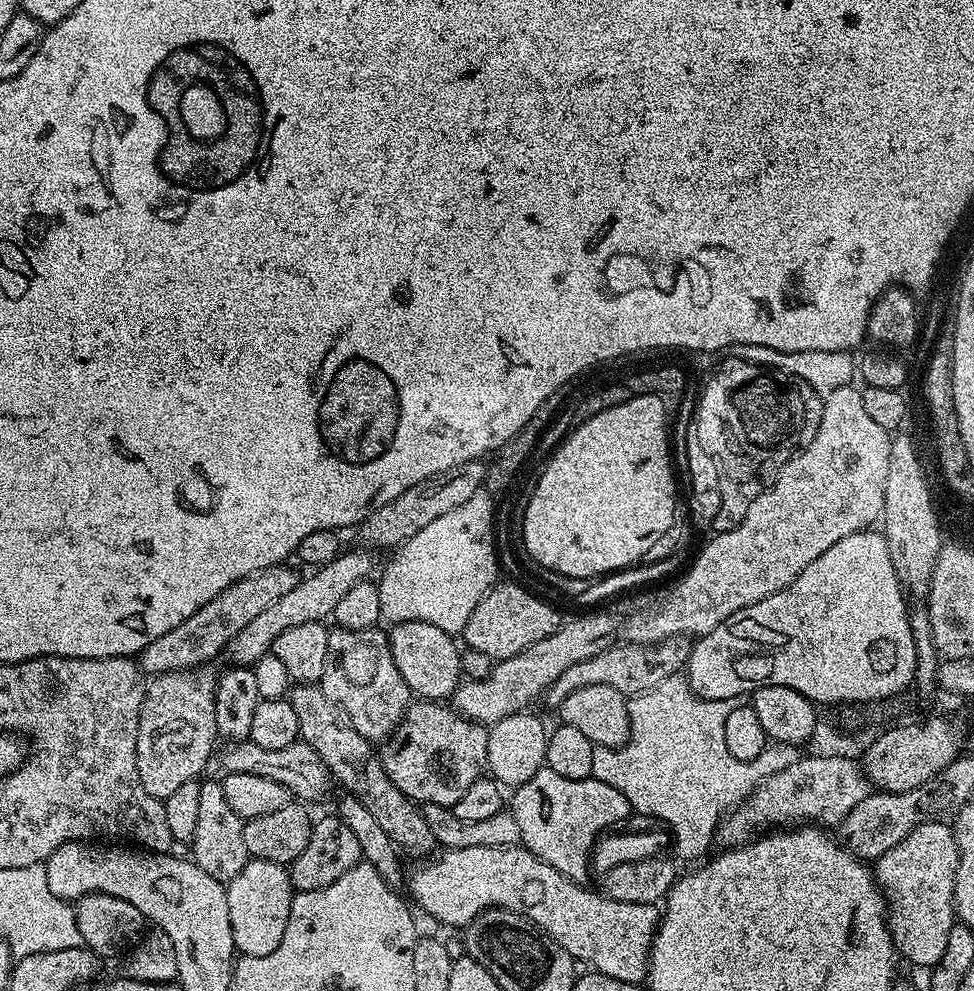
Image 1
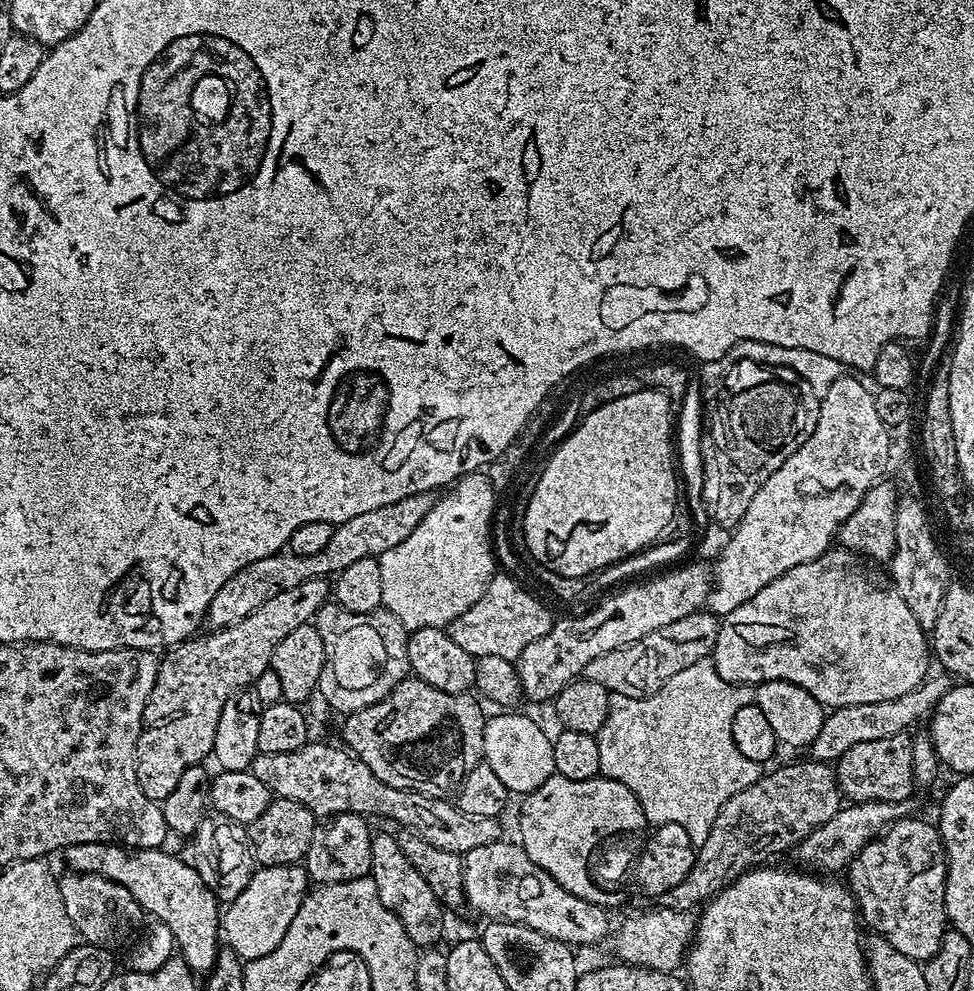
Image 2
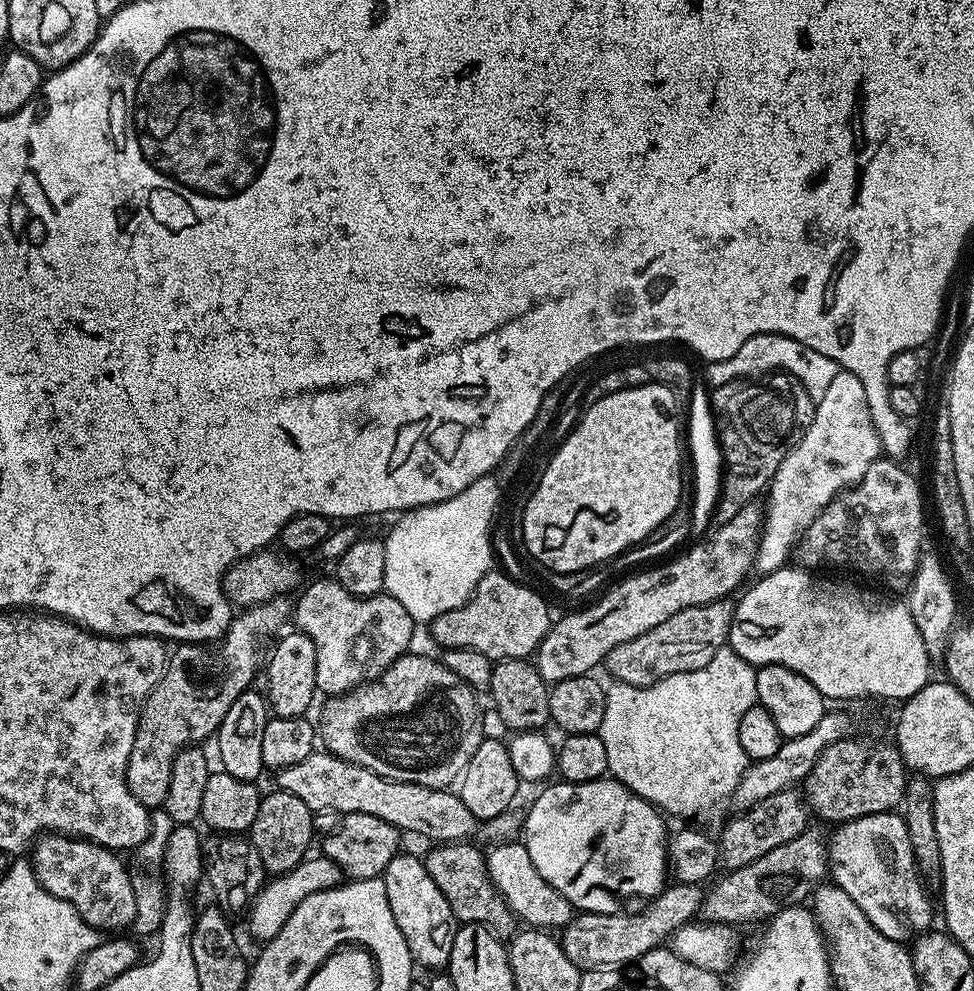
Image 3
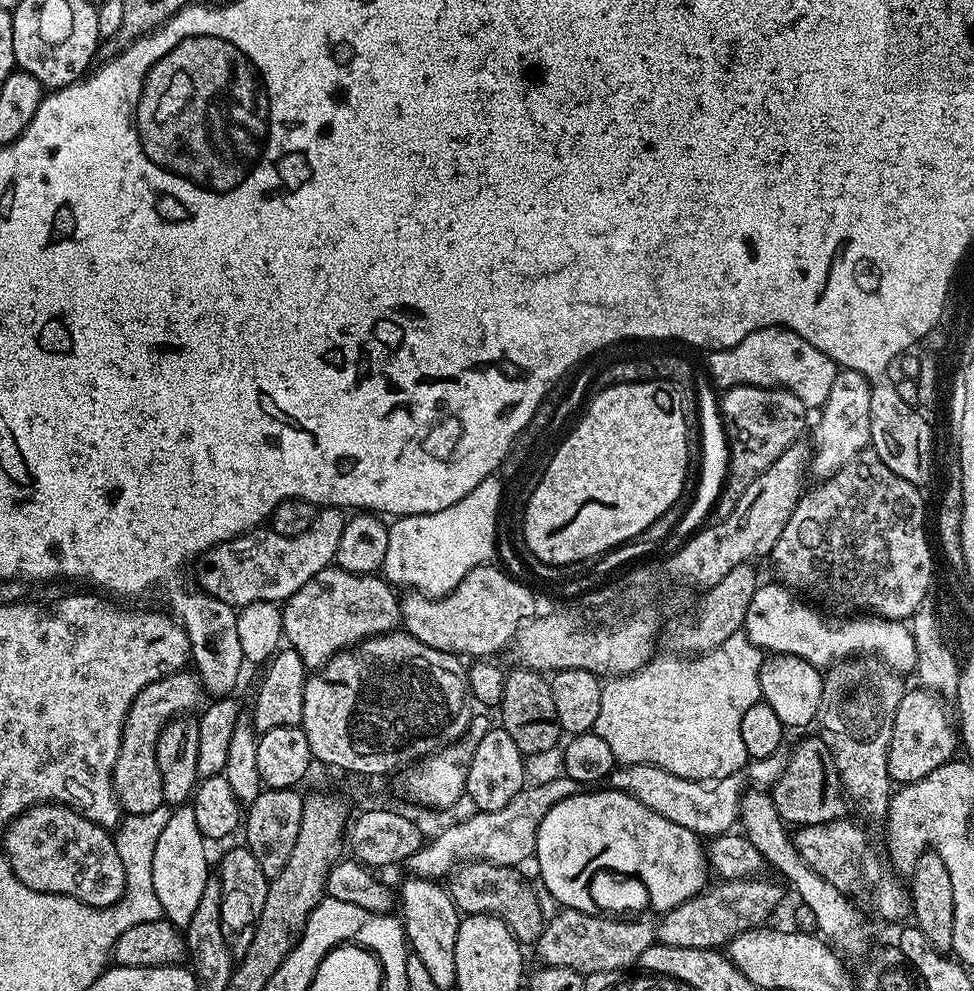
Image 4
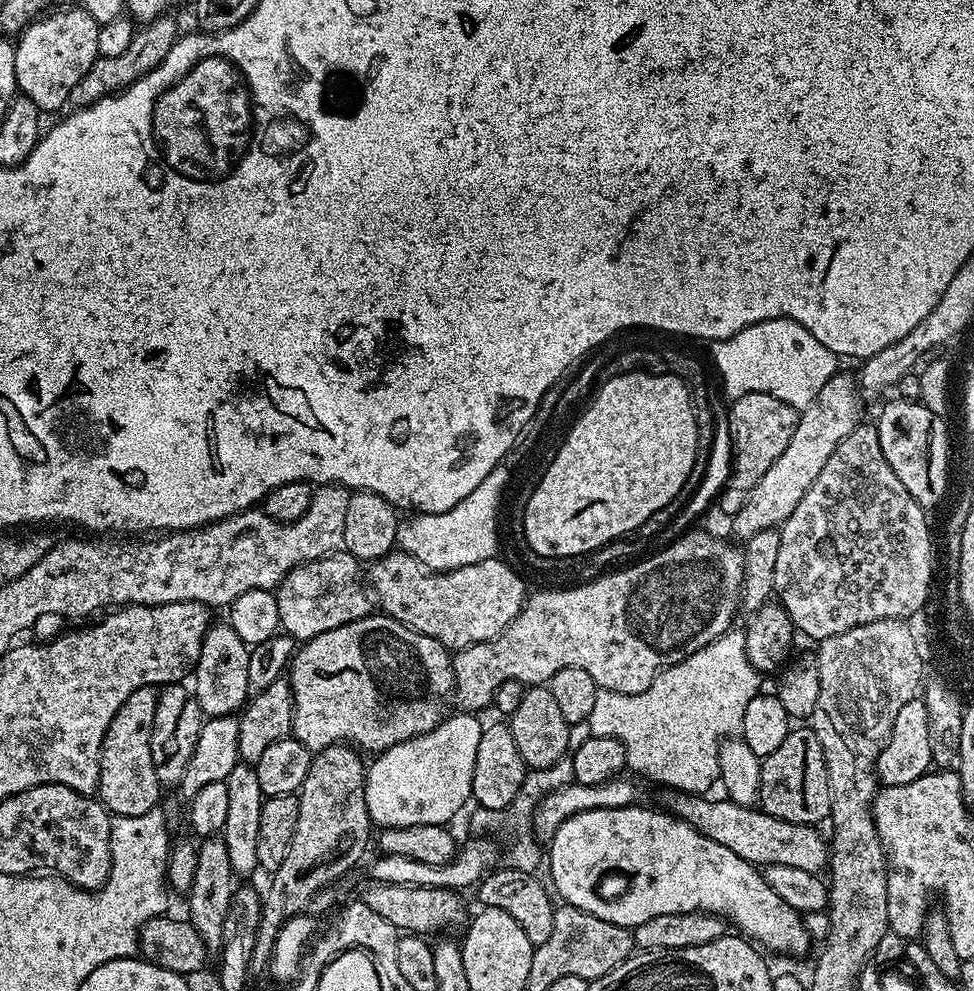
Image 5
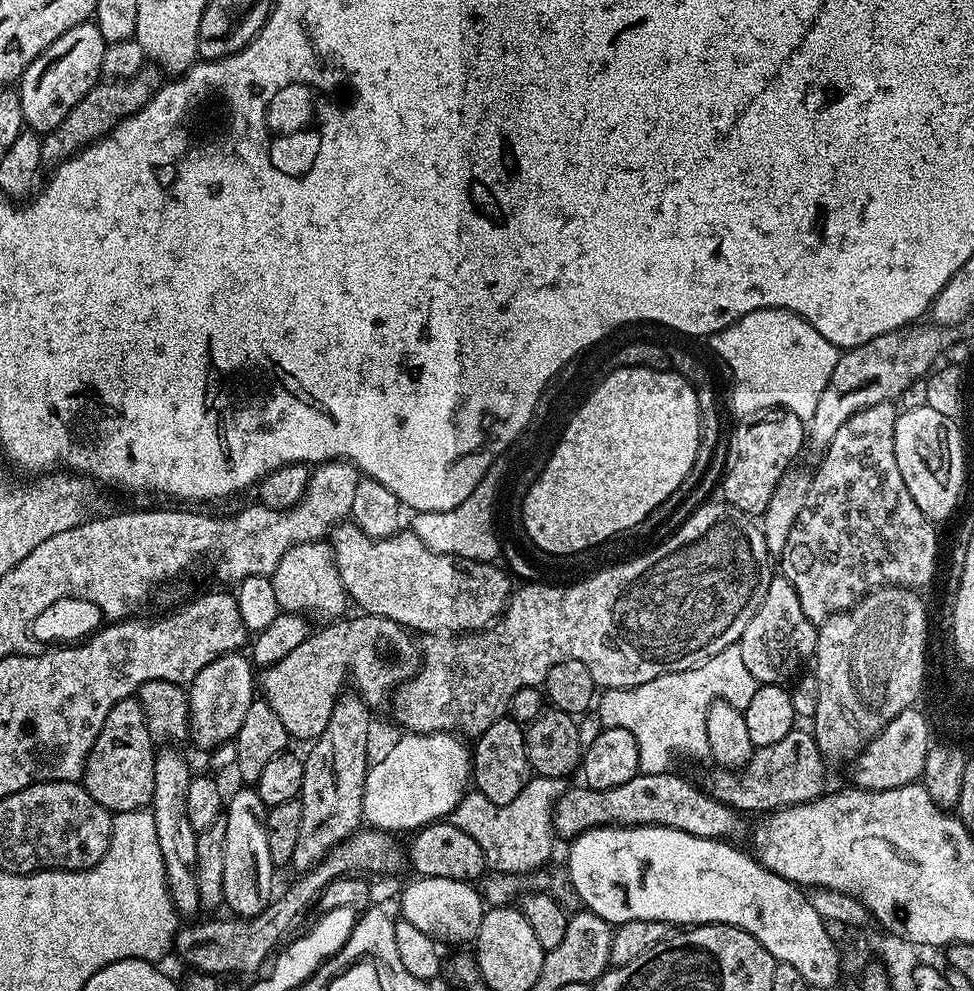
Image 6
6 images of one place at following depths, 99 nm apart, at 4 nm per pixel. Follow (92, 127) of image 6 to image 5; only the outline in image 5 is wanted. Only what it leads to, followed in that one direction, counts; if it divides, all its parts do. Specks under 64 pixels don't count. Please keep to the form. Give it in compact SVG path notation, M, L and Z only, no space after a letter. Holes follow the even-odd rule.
M165 14L158 17L157 20L152 20L149 24L137 27L130 46L126 46L126 50L122 54L97 56L96 61L90 66L90 70L86 70L86 74L82 74L82 82L78 82L78 86L74 86L74 90L70 90L68 104L73 109L88 108L96 101L107 96L114 96L122 89L129 88L138 78L150 74L150 70L159 66L162 58L166 58L166 54L170 54L170 50L176 45L178 31L176 32L174 17L175 15Z

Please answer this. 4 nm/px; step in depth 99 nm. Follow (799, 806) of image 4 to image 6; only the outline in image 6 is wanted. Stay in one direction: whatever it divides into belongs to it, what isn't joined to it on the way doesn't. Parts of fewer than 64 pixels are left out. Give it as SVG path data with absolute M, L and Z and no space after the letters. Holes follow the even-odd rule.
M793 730L786 734L774 746L766 746L753 751L752 756L743 768L729 770L717 767L716 772L708 776L706 791L718 802L728 804L741 814L756 812L767 814L776 812L779 808L789 808L799 804L811 804L825 791L824 763L820 747L816 744L816 737L811 731L800 732Z

